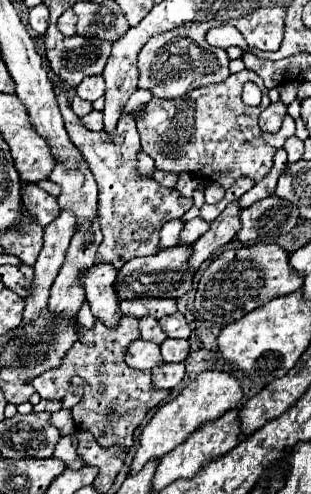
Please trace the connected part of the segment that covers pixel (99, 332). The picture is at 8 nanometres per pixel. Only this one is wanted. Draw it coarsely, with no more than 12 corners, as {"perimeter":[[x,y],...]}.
{"perimeter":[[97,320],[59,368],[33,380],[61,400],[85,378],[71,414],[99,446],[131,448],[147,412],[169,390],[125,364],[139,320]]}

